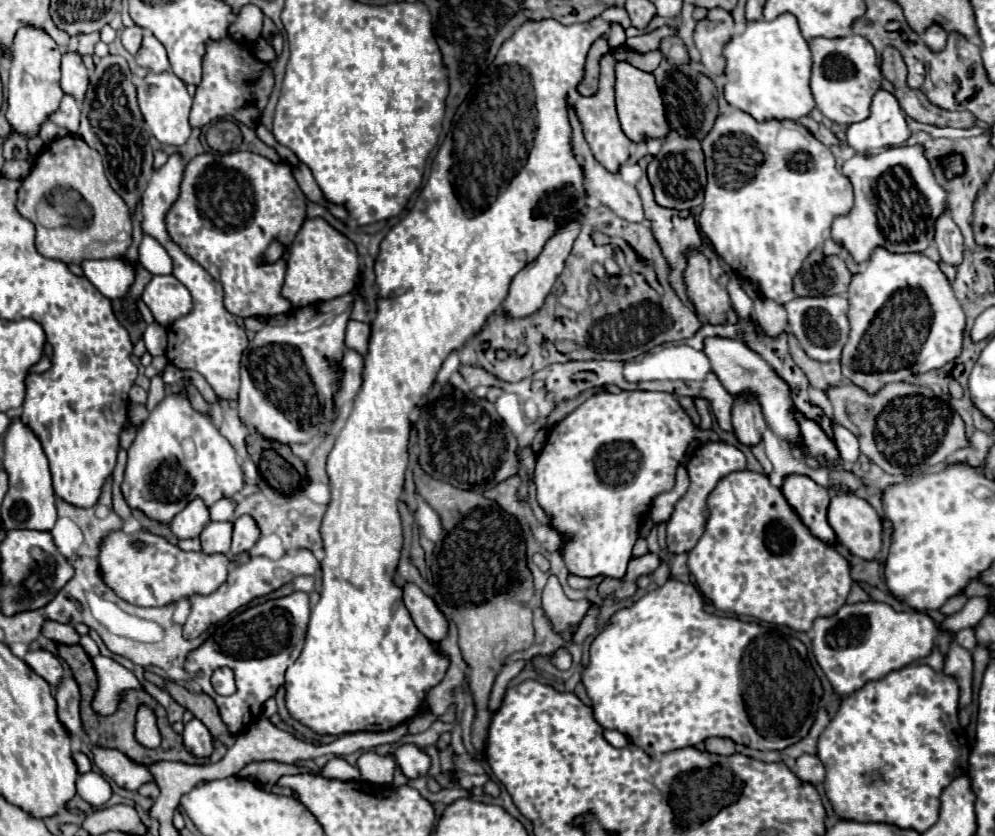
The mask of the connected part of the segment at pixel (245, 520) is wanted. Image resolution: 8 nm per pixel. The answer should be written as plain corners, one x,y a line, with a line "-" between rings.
239,516
233,522
233,544
231,544
231,556
249,552
253,544
259,538
259,528
251,516

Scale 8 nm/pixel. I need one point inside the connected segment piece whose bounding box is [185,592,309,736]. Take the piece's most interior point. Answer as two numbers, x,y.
267,638

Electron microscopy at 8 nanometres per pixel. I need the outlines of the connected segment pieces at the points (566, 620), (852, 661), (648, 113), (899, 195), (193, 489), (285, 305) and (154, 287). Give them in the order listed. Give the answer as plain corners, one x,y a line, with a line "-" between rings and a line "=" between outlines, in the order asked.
549,576
549,582
543,590
543,612
553,624
555,632
565,632
569,626
579,624
587,614
591,602
573,602
563,594
563,588
555,576
=
883,602
845,604
831,618
813,622
813,654
837,696
849,696
871,680
881,680
889,672
899,670
919,658
925,658
933,648
933,638
939,634
937,624
923,612
895,612
=
619,62
615,66
615,74
617,74
617,82
615,82
617,112
619,112
621,128
627,134
627,138
633,142
641,142
647,138
667,136
671,132
669,120
665,116
665,106
663,106
663,100
661,100
661,94
659,94
659,88
655,84
653,74
637,70
627,62
=
895,146
879,154
855,154
841,170
853,184
855,206
849,214
833,220
831,236
849,250
855,262
865,262
875,246
891,252
923,252
933,244
933,220
943,212
947,194
935,182
921,146
=
185,394
165,396
165,400
149,414
143,426
137,432
131,448
127,450
127,468
125,480
121,484
121,492
129,508
141,510
147,518
157,520
161,524
171,524
171,520
195,498
201,498
209,508
217,500
233,498
243,488
243,472
237,464
237,456
233,446
219,434
219,430
211,424
211,420
197,410
191,408
=
229,152
229,154
199,154
195,156
183,172
183,182
179,188
179,198
167,212
167,232
171,240
199,266
203,266
213,280
223,286
225,308
233,316
275,316
289,312
289,302
281,296
281,284
285,276
285,260
277,264
261,266
259,256
267,250
273,238
283,244
291,244
301,220
305,220
307,198
299,190
291,166
285,162
273,164
271,160
253,152
=
153,276
145,286
141,300
163,328
169,328
193,310
189,290
175,276

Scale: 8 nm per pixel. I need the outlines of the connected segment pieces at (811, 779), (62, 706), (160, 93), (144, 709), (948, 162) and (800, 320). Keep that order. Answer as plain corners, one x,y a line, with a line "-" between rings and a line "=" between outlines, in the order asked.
803,754
797,758
797,776
801,782
819,784
825,778
825,768
817,756
=
65,676
61,688
55,690
57,714
61,724
71,736
81,734
81,718
79,718
79,688
71,676
=
149,72
145,78
141,78
137,86
137,100
141,114
151,128
153,136
167,146
183,146
189,136
191,136
191,126
189,126
189,110
191,110
191,96
183,84
173,72
=
139,706
135,722
135,738
139,744
157,744
161,742
161,734
157,728
157,716
149,706
=
951,152
951,154
943,156
941,166
943,166
943,172
945,172
947,180
965,174
965,160
963,160
963,156
959,152
=
817,296
817,298
793,298
785,304
789,314
789,326
793,336
799,340
807,356
819,362
839,360
843,344
849,338
849,320
847,320
847,298
845,296

